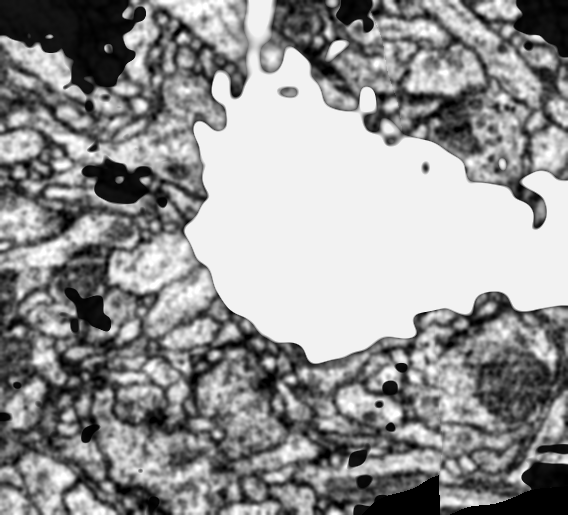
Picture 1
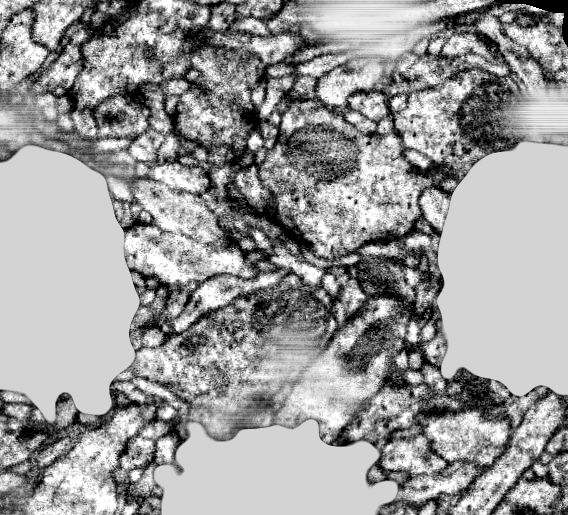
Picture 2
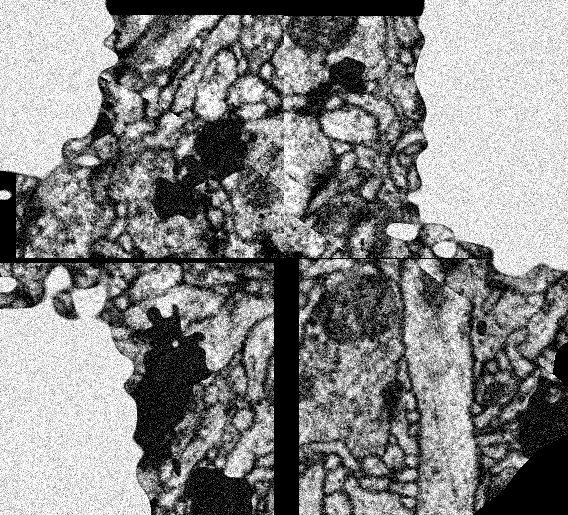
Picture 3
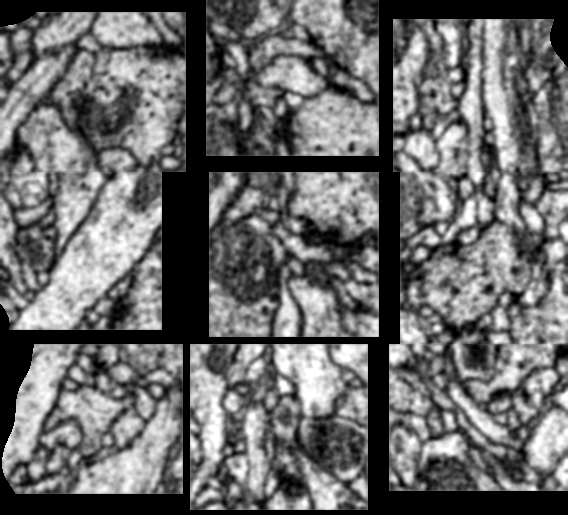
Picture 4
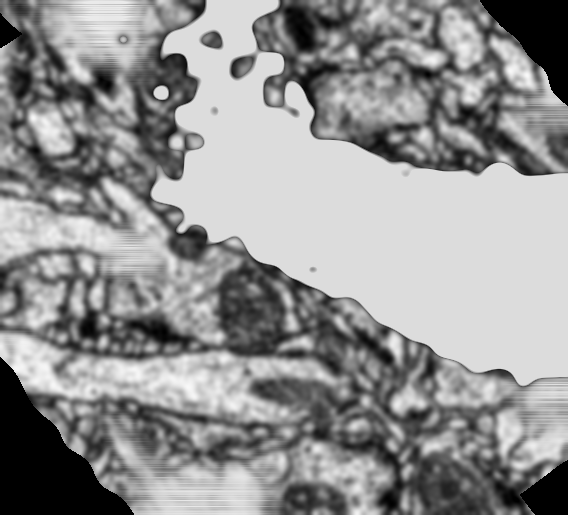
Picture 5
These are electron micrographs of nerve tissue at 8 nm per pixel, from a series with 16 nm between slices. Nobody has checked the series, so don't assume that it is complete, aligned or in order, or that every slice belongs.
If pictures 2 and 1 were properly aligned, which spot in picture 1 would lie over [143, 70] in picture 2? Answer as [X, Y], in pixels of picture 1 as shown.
[168, 446]

